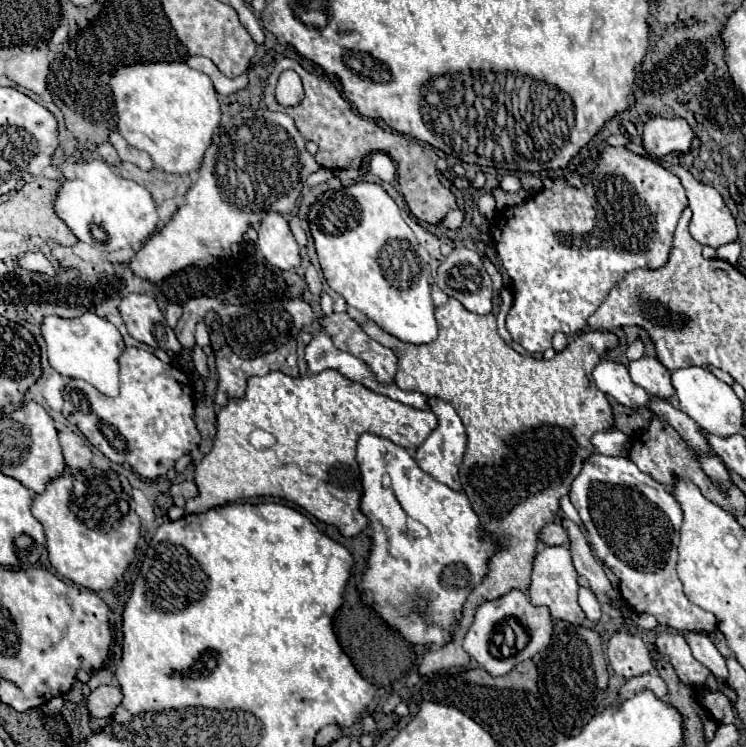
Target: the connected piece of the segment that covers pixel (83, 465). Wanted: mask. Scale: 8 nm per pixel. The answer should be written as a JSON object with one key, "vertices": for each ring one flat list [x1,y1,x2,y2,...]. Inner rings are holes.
{"vertices":[[60,431,60,443,64,449,64,461,70,469,88,469,92,467,92,451,86,445,86,439,76,433]]}

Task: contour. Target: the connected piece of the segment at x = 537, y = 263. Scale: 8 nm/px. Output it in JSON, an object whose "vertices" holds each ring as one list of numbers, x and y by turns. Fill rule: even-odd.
{"vertices":[[606,147,586,187,574,189,560,179,554,181,554,187,544,187,538,195,526,199,520,207,506,209,504,223,496,221,492,235,502,265,514,281,514,307,506,317,512,339,530,353,542,353,552,347,554,333,560,331,566,337,574,337,586,331,588,317,630,271,666,265,672,237,686,205,686,191,672,171,652,159,634,155,626,147]]}

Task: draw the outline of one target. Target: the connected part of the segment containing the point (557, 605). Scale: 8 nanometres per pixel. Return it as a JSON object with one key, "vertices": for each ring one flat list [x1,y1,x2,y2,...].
{"vertices":[[542,545,540,553,534,561,532,585,530,585,530,601,534,605,548,605,554,619,564,619,568,623,580,625,586,617,578,605,578,575,572,565,572,555,568,547,562,545]]}

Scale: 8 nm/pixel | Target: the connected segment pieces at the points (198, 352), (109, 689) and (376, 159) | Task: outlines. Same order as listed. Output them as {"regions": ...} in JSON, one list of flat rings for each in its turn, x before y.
{"regions":[[[194,347,194,367,196,367,196,371,204,377,204,379,208,379,210,377,210,371,208,371,208,363,206,363,206,355,204,355,204,351,202,351,202,347]],[[102,685,88,697,88,711,92,717,112,717,122,703,122,691,116,685]],[[382,152,374,153,370,156,369,171,374,175,378,175,382,181,394,181,396,175,396,167,390,157]]]}

